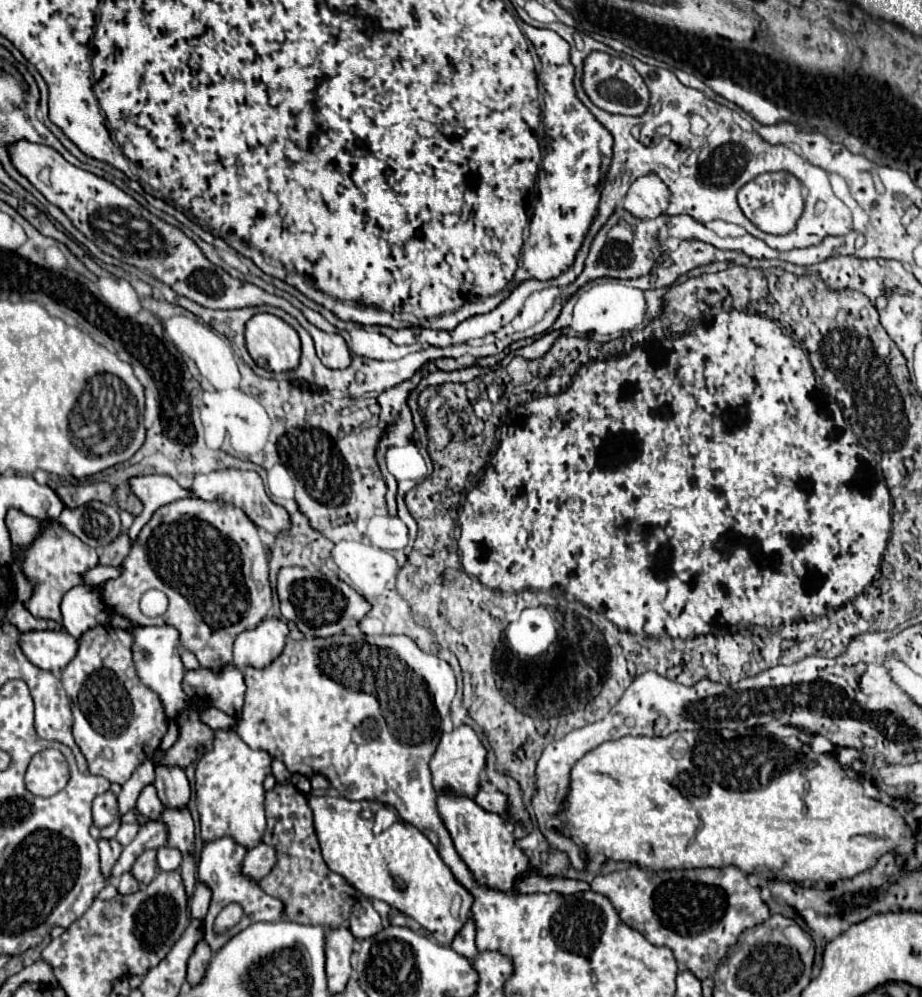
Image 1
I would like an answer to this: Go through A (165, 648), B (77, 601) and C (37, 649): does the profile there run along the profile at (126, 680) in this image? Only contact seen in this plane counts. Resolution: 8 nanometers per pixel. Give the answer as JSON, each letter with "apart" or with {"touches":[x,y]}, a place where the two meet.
{"A":{"touches":[143,682]},"B":{"touches":[92,628]},"C":{"touches":[71,659]}}

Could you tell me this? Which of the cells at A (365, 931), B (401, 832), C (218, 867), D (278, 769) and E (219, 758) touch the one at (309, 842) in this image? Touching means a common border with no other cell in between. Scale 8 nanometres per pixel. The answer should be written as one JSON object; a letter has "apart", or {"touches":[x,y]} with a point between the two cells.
{"A":{"touches":[352,907]},"B":{"touches":[323,857]},"C":{"touches":[272,897]},"D":{"touches":[283,782]},"E":{"touches":[264,816]}}

